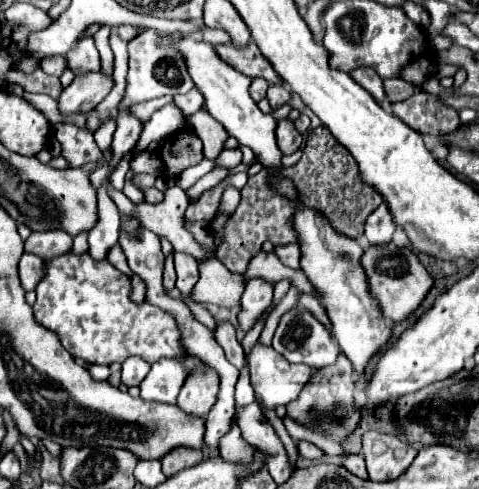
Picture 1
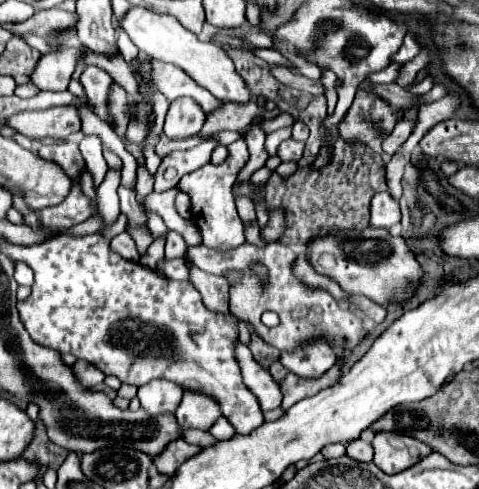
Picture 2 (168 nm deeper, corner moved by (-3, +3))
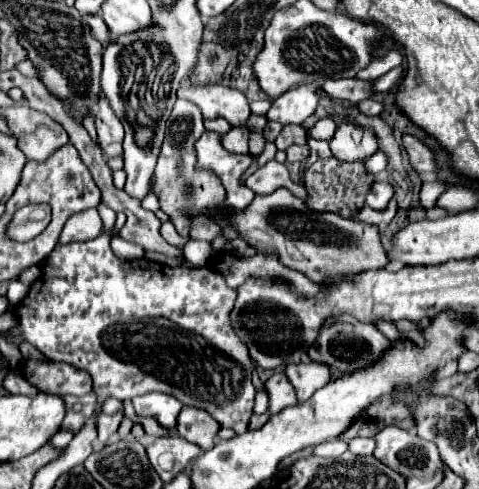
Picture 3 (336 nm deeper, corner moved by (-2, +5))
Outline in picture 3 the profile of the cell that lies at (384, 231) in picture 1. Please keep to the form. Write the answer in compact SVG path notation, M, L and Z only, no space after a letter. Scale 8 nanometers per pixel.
M375 181L367 195L367 205L377 211L383 211L387 207L387 203L391 201L393 193L395 193L395 189L389 181Z

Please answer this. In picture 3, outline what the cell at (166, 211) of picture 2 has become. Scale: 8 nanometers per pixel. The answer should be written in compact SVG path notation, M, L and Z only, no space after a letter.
M191 241L187 247L183 247L183 255L189 263L193 263L197 267L199 265L205 267L213 259L213 247L207 241Z

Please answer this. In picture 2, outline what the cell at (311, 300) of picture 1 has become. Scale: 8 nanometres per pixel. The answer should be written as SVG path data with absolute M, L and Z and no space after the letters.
M338 357L338 361L334 363L334 369L330 369L330 373L324 373L322 377L318 379L304 379L304 377L298 377L294 373L290 373L282 383L280 383L280 389L282 389L282 395L284 395L284 401L282 401L282 409L290 409L294 403L306 399L306 397L312 397L316 395L318 391L334 385L338 379L340 379L340 371L342 371L342 363L344 359Z

